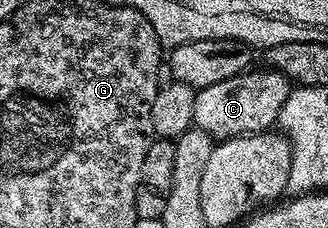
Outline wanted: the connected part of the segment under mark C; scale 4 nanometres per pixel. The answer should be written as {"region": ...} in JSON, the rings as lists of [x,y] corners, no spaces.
{"region":[[[247,69],[241,71],[236,77],[228,77],[228,81],[219,81],[216,85],[197,88],[194,126],[204,133],[208,133],[210,138],[215,141],[235,139],[241,135],[255,135],[261,131],[271,130],[277,124],[280,109],[284,109],[284,101],[288,101],[292,84],[290,78],[282,71],[273,69],[254,70]]]}

